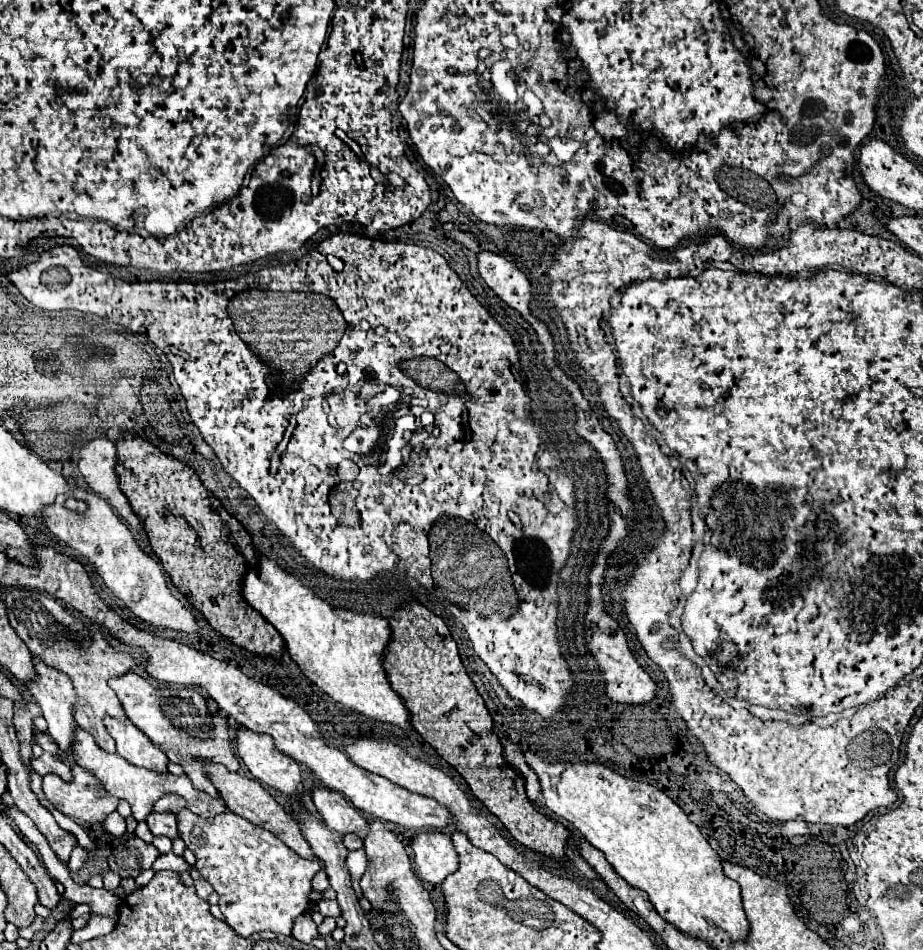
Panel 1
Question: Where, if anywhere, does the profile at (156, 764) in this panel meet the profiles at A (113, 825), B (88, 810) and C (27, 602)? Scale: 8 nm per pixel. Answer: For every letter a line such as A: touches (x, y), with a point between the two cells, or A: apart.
A: apart
B: apart
C: touches (107, 729)

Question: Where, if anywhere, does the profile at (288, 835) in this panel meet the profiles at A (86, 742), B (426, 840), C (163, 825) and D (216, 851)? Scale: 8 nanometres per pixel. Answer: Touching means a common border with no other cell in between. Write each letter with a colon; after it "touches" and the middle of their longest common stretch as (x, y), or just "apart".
A: touches (225, 802)
B: apart
C: apart
D: touches (272, 833)

